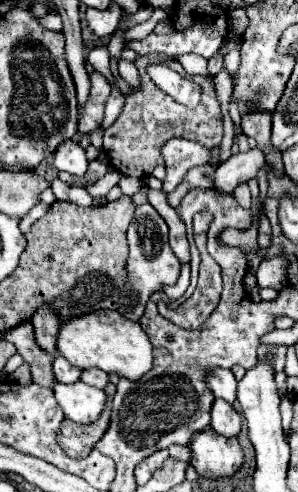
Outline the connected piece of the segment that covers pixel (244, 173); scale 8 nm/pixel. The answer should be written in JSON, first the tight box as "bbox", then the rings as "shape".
{"bbox":[214,148,266,192],"shape":[[[260,148],[234,154],[230,156],[230,160],[226,160],[216,168],[214,186],[220,188],[222,192],[232,192],[240,182],[256,178],[258,170],[264,166],[266,166],[266,154]]]}

